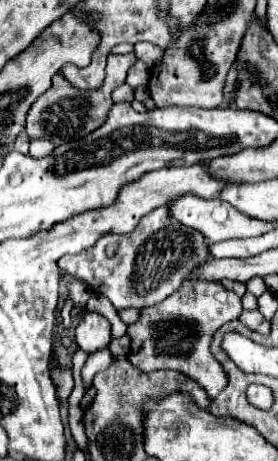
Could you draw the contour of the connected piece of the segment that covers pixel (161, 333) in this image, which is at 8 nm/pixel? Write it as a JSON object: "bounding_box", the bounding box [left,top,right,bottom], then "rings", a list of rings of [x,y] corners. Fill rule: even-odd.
{"bounding_box":[128,281,242,399],"rings":[[[186,281],[182,289],[166,297],[166,301],[142,309],[140,321],[128,327],[132,339],[130,363],[142,373],[172,369],[180,371],[192,381],[196,381],[210,399],[214,399],[226,387],[226,373],[220,363],[210,353],[210,337],[224,323],[238,319],[242,313],[242,301],[236,293],[228,291],[214,281]]]}

